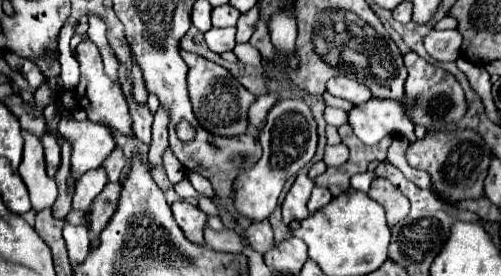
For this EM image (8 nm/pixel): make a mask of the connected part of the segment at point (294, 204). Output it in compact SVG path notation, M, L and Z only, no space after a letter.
M300 173L292 185L292 189L288 191L284 203L282 203L282 215L284 215L284 223L288 225L290 221L302 221L306 219L310 213L306 209L306 203L310 199L310 193L314 189L314 183L308 175Z

